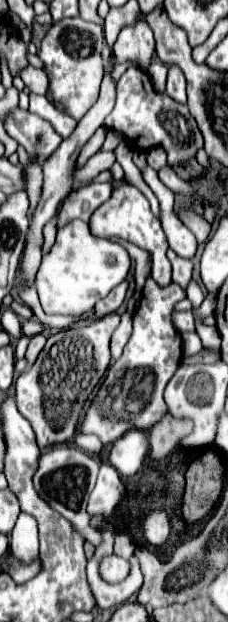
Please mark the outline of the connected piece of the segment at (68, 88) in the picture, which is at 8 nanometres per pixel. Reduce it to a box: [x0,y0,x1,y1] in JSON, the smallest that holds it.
[36,17,106,121]

